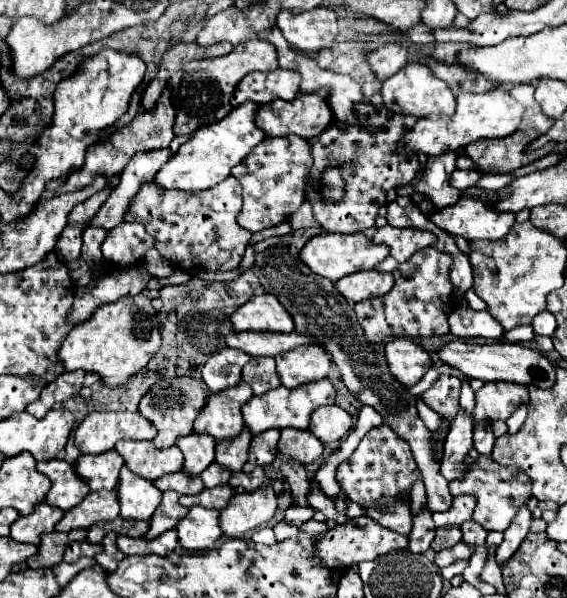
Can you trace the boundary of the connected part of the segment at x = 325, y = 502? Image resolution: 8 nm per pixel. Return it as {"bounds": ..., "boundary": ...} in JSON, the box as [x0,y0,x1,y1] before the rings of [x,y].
{"bounds":[308,489,338,519],"boundary":[[[314,489],[310,495],[308,495],[308,505],[312,509],[318,509],[326,515],[326,519],[334,519],[338,513],[334,509],[334,501],[330,497],[326,497],[320,489]]]}

